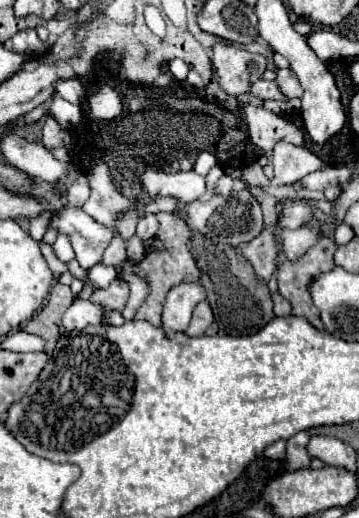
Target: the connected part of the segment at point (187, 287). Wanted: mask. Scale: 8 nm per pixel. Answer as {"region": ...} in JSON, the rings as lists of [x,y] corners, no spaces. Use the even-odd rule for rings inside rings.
{"region":[[[200,280],[196,282],[182,282],[176,284],[164,302],[164,314],[162,314],[162,328],[168,336],[174,332],[184,332],[188,328],[192,310],[198,302],[206,298],[206,288]]]}

